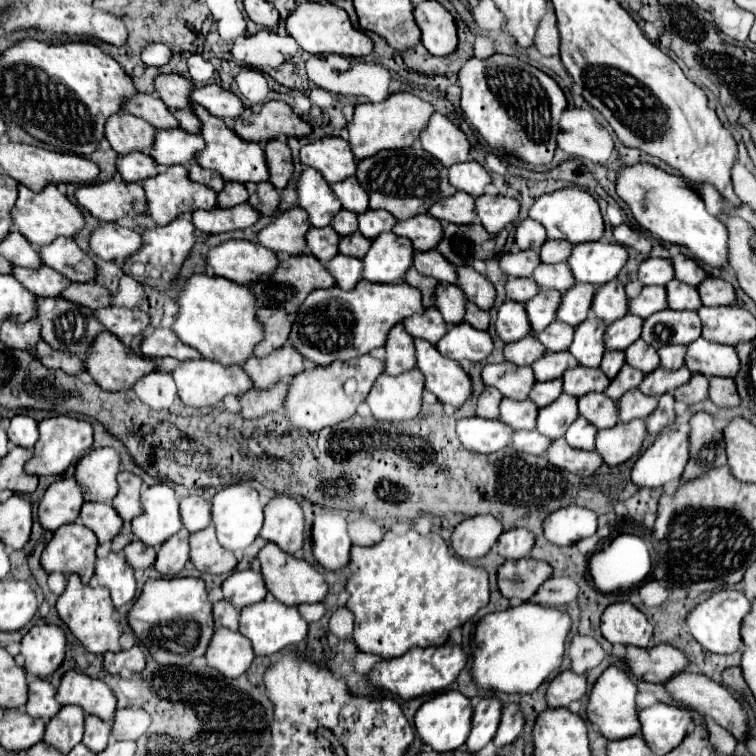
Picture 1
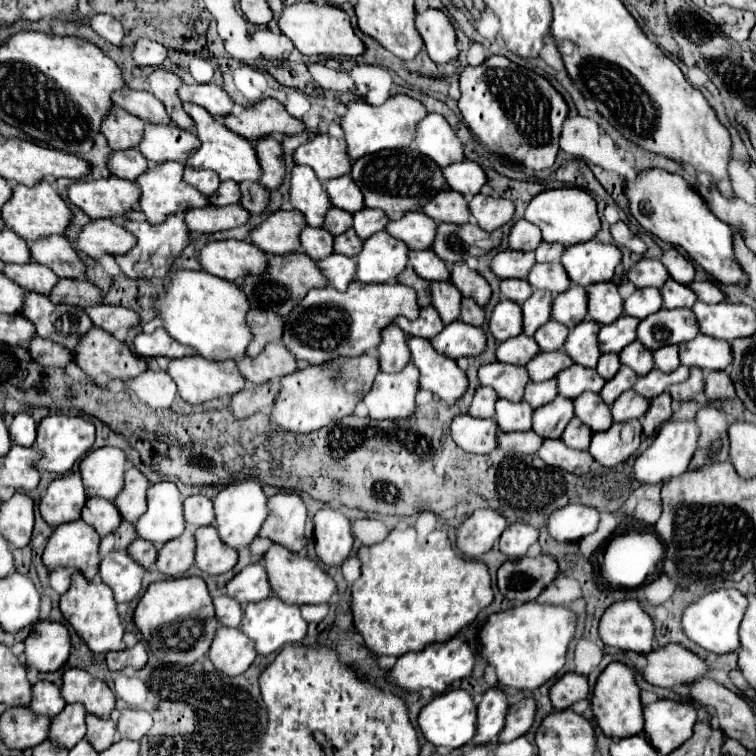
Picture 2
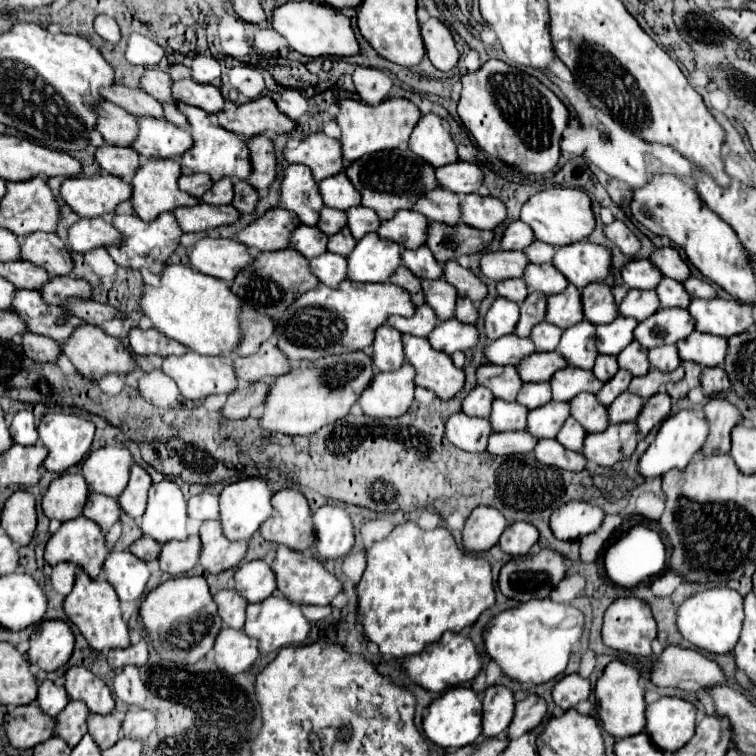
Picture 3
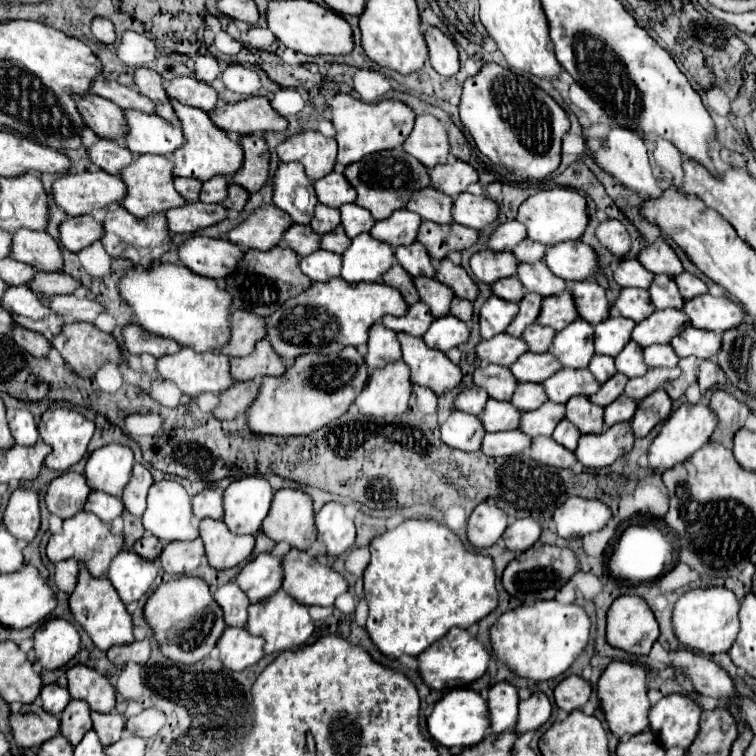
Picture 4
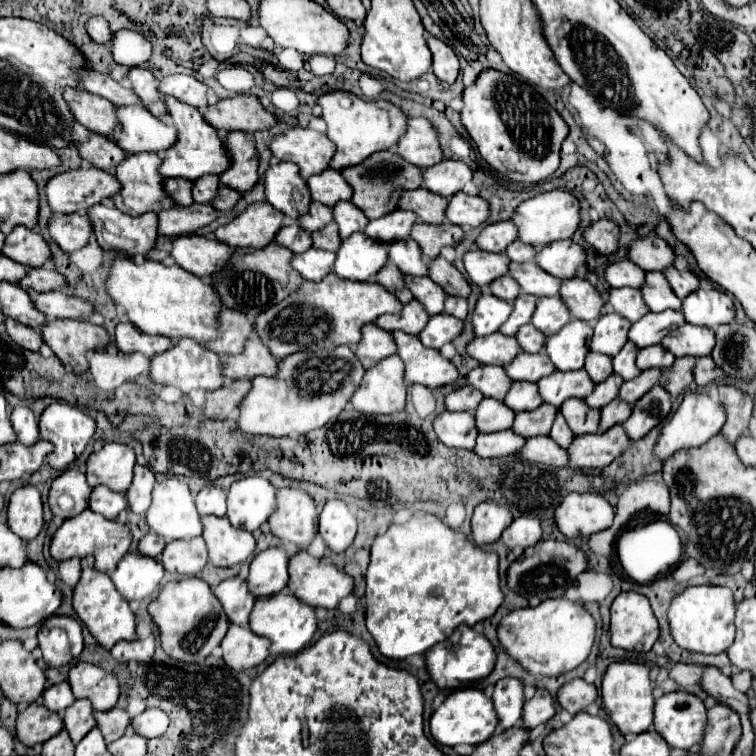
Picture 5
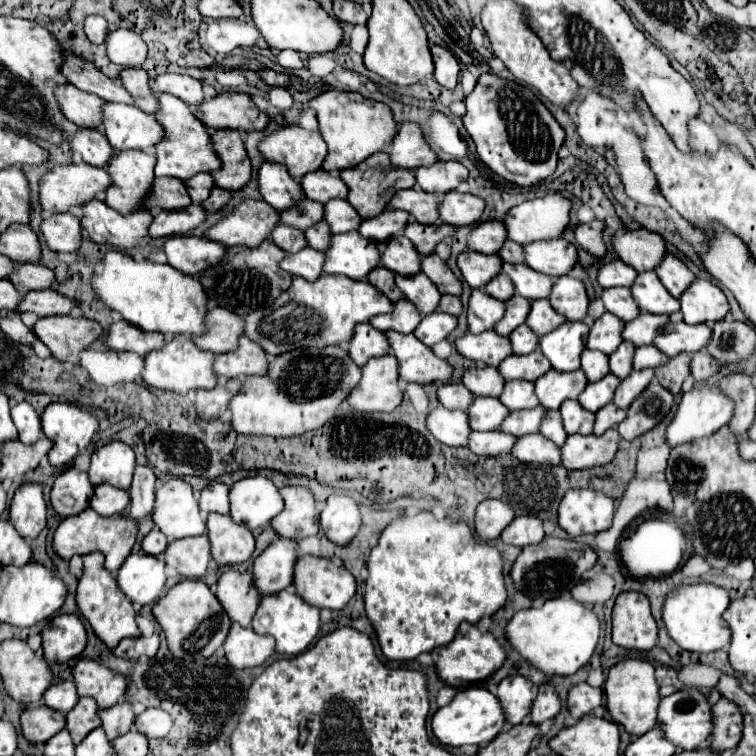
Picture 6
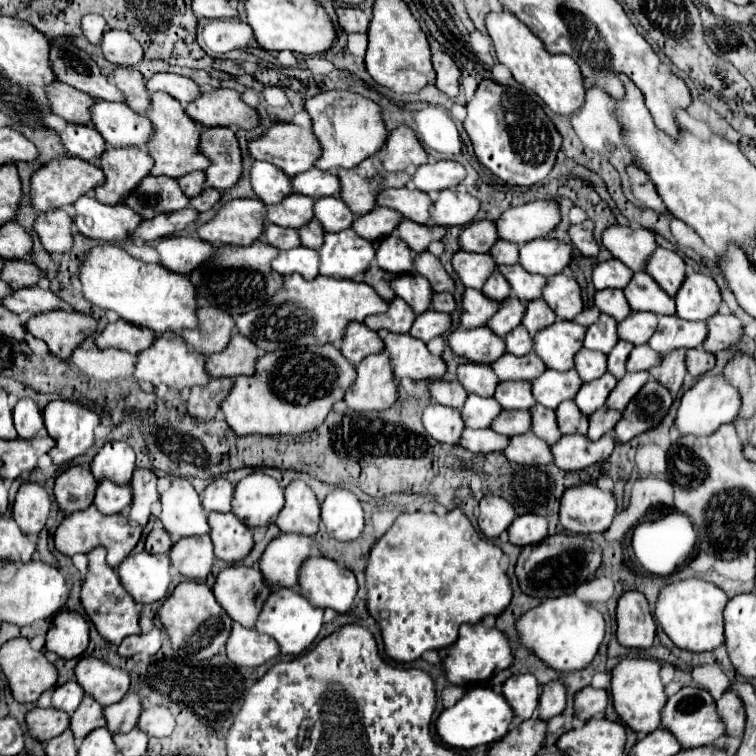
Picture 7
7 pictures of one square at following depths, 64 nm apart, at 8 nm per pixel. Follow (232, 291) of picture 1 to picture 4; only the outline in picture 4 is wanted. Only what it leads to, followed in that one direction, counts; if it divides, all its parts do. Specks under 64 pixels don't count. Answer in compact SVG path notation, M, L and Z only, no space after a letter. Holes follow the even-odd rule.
M160 264L146 272L126 270L118 288L134 310L134 318L152 334L172 338L180 346L192 346L196 352L220 350L230 340L232 296L218 280L204 278L184 264Z

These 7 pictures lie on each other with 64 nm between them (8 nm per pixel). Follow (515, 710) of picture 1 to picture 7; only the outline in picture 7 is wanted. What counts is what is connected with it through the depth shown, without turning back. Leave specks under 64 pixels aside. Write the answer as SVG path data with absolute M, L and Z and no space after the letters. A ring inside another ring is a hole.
M552 680L544 684L540 700L538 700L538 718L550 720L552 716L562 714L566 706L566 688L560 680Z

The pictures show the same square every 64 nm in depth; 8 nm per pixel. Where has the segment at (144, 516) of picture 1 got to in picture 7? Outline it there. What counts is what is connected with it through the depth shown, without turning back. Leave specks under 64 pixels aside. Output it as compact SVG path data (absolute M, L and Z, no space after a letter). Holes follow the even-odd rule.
M174 478L170 488L160 494L160 504L162 512L158 520L174 542L210 532L200 496L188 478Z

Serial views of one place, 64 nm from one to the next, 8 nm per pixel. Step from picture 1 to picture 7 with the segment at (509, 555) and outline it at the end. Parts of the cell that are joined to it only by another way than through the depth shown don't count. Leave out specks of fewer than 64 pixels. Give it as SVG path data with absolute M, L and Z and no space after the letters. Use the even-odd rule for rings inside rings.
M524 514L524 516L518 516L506 532L508 532L510 544L522 548L544 540L548 536L548 522L538 514Z

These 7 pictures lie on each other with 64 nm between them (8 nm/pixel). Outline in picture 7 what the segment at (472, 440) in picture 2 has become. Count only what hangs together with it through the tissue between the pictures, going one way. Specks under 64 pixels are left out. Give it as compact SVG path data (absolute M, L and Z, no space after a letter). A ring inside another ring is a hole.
M430 404L424 410L422 416L426 432L444 444L460 444L460 436L464 430L464 420L458 410L442 406L442 404Z

